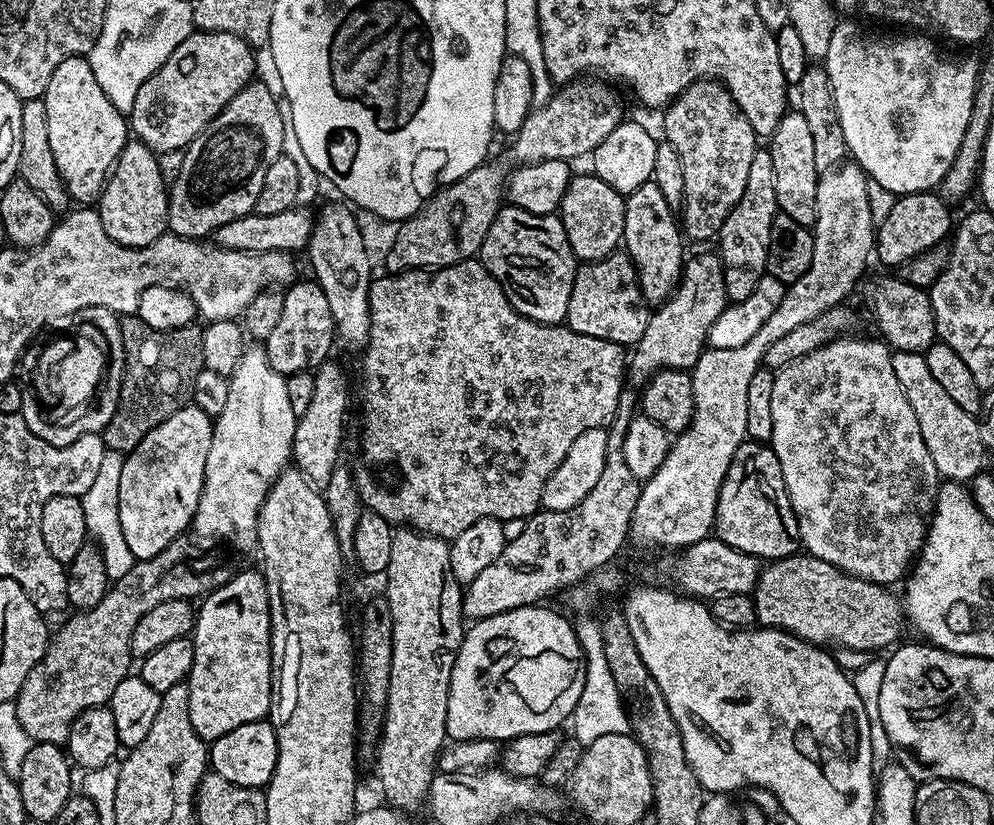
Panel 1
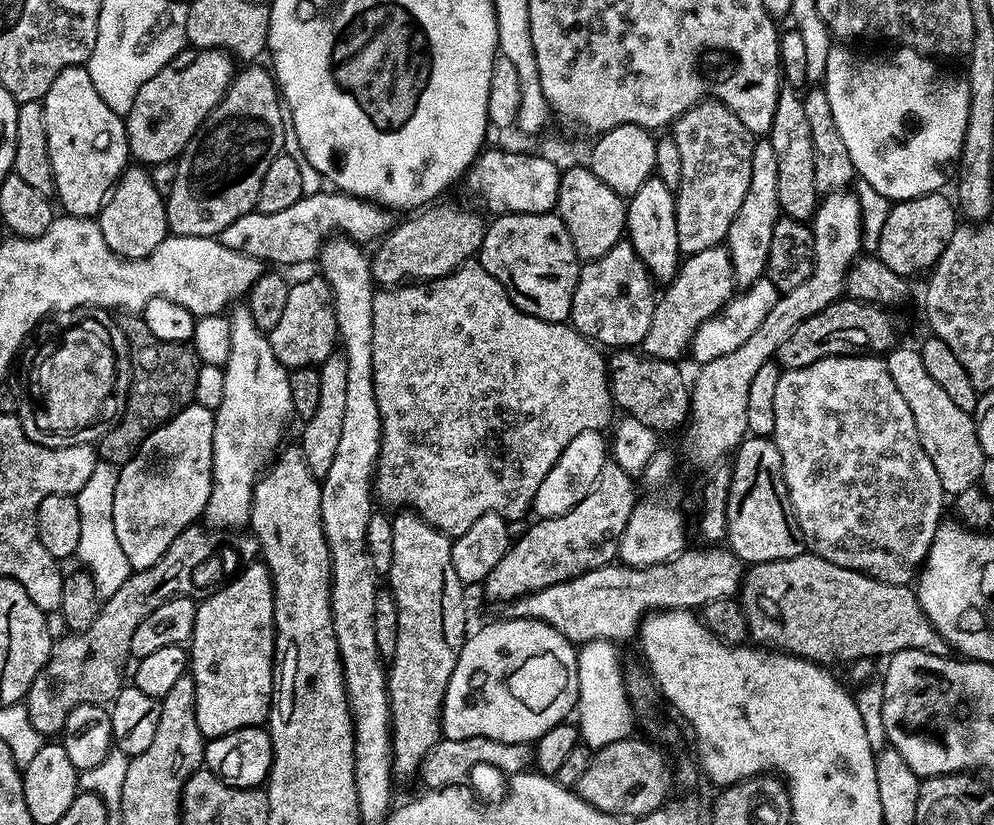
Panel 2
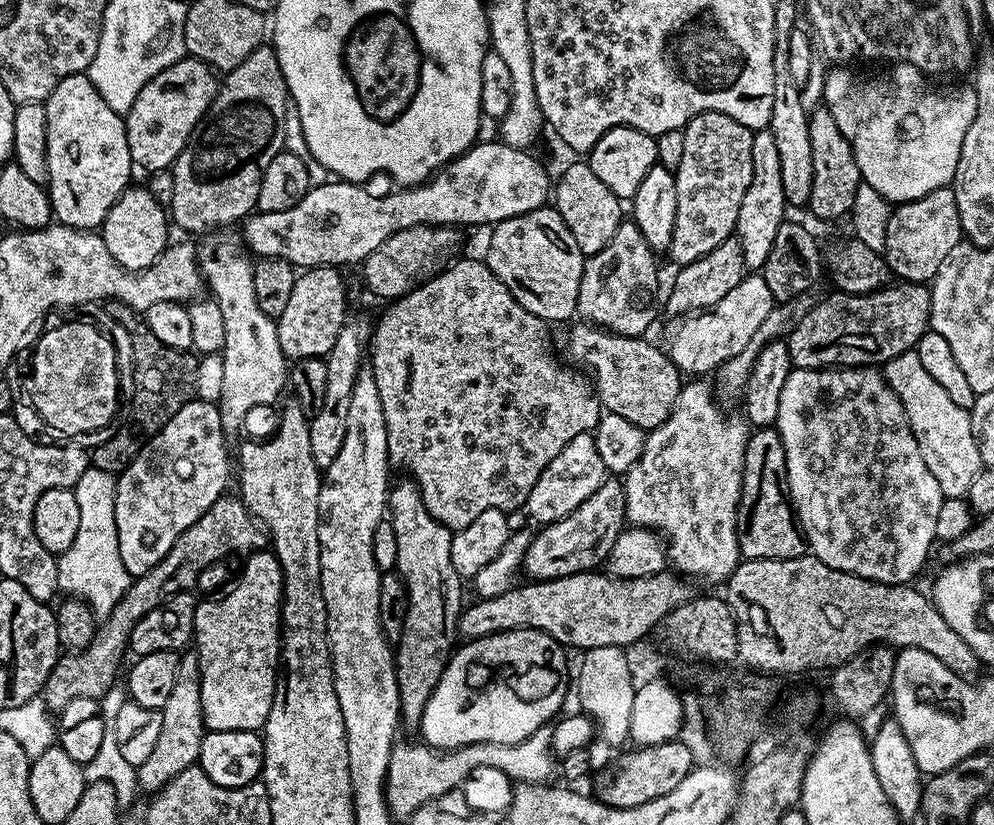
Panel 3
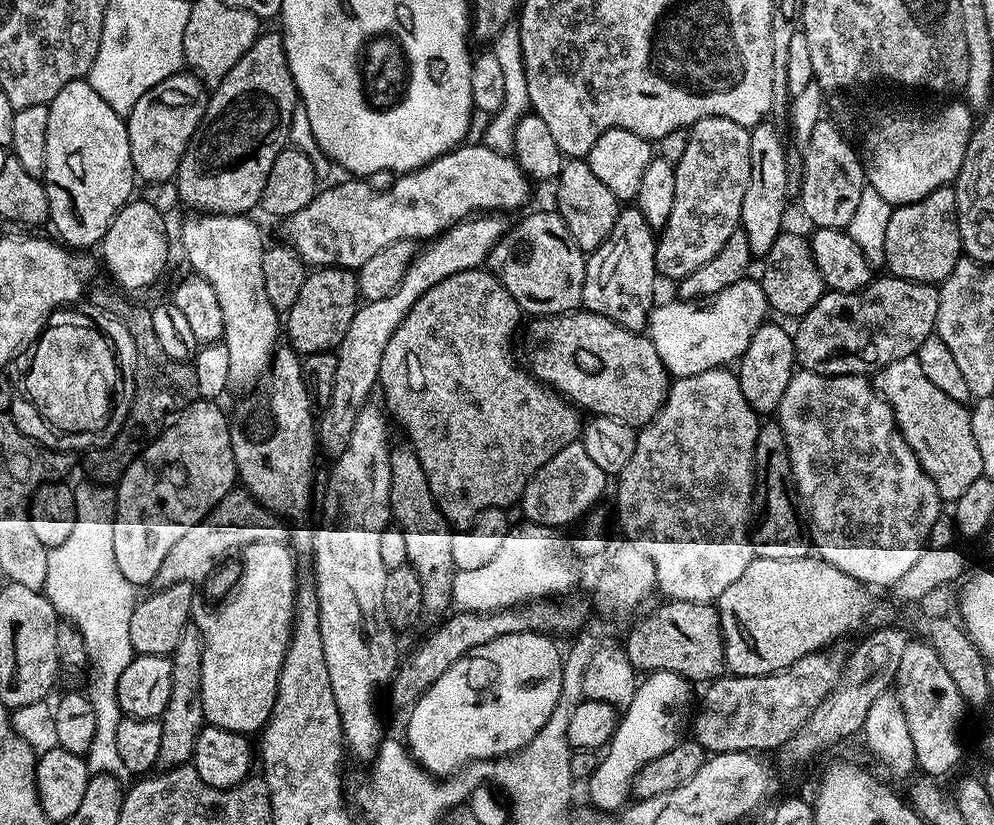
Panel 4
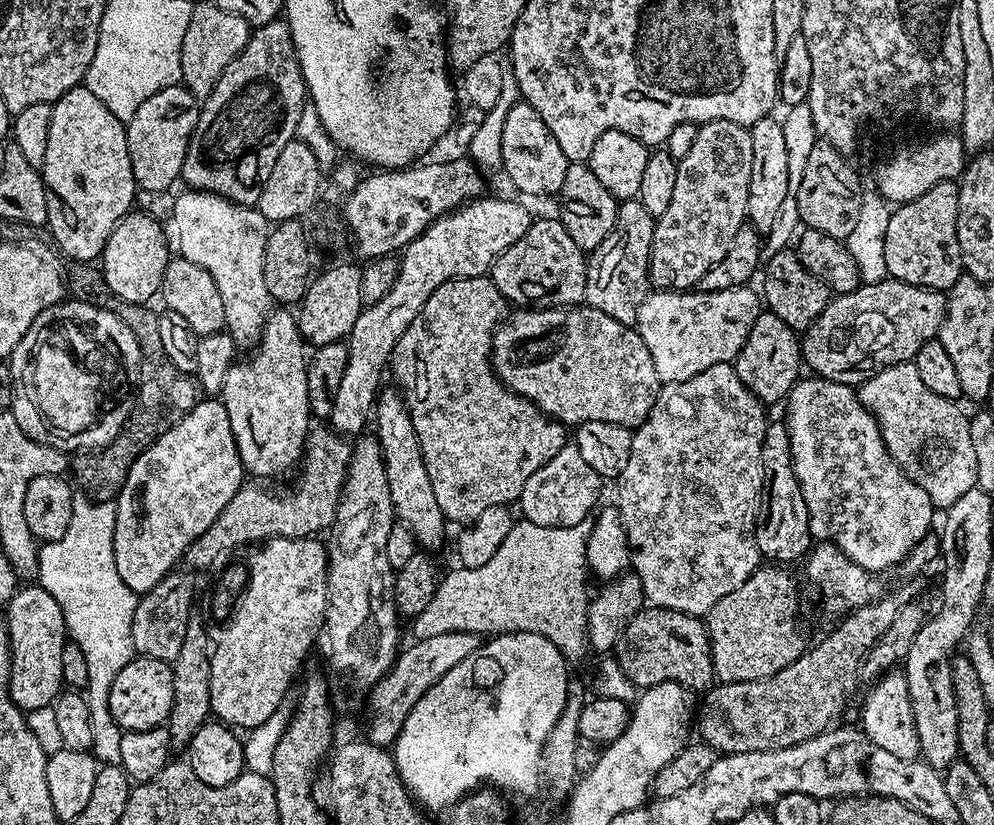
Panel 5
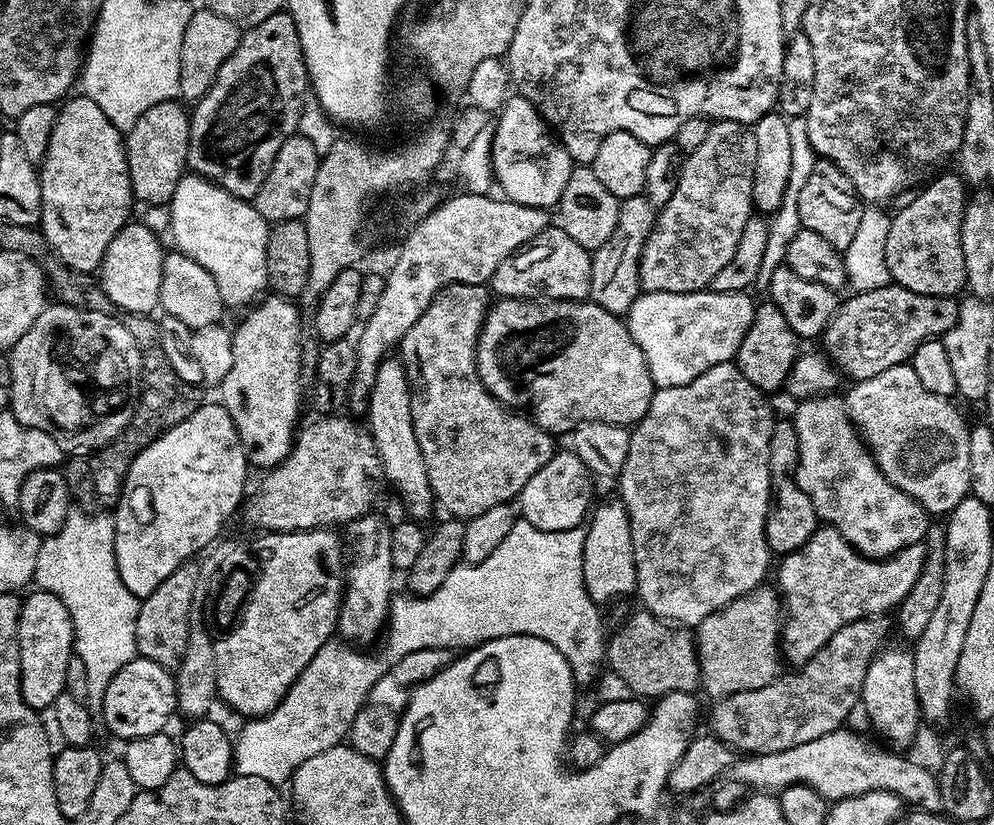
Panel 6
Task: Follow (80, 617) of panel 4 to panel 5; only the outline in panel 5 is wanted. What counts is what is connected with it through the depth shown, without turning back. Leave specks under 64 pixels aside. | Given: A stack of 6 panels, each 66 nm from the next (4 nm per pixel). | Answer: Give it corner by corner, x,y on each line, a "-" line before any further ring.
83,494
73,495
72,517
66,534
57,540
49,540
39,545
40,570
38,573
39,587
46,589
58,602
58,606
64,615
64,626
71,643
82,650
86,657
86,674
88,686
86,699
90,706
90,731
92,734
93,756
100,764
119,764
120,751
122,750
122,738
124,732
114,722
110,714
110,686
114,686
114,678
132,659
132,623
134,622
134,610
138,599
137,593
122,582
118,575
118,566
114,566
114,526
116,525
116,506
110,500
92,500

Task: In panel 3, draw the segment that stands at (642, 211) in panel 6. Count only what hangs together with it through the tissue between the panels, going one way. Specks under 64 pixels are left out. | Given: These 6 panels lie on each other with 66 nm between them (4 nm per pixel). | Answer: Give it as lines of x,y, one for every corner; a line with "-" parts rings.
625,218
620,221
618,230
614,230
614,238
598,250
598,254
587,257
582,270
582,286
578,286
578,306
576,316
581,321
587,322
603,331
613,332
616,336
639,336
656,320
656,299
661,299
660,276
656,273
657,253
642,238
642,230
636,225
636,221

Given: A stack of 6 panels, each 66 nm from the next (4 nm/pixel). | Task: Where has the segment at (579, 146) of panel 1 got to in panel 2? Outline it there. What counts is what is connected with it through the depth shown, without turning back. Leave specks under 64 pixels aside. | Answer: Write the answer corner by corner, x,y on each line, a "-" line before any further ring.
436,202
431,206
425,207
423,210
417,211
415,214
409,215
412,216
409,220
404,220
395,225
392,231
388,233
387,236
383,237
375,245
376,253
373,251
371,253
370,259
372,262
372,278
373,281
377,285
383,286
384,288
394,288
402,284
406,284
409,282
427,282
430,280
436,280
439,276
445,276
446,274
450,274
456,268
460,267
462,264
469,263
479,253
480,247
482,246
482,242
484,241
484,229
486,227
486,220
483,220
482,217
479,216
476,212
471,212
468,208
463,208
460,204
440,204
444,202

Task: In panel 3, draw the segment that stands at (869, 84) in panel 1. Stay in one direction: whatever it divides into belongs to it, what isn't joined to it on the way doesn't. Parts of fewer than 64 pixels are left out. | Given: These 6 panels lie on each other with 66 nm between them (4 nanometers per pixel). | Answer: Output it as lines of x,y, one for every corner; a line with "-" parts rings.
896,62
889,68
885,76
867,80
851,67
833,67
825,78
823,103
854,150
861,181
897,205
951,185
977,101
967,83
939,88
912,64

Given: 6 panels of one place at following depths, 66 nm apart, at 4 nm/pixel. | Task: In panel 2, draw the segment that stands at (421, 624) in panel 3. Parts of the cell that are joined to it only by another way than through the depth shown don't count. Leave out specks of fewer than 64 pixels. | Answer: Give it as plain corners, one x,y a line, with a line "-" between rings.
415,510
397,511
392,516
392,529
394,554
390,558
386,584
394,594
394,602
398,602
398,642
390,657
387,674
388,697
392,703
392,774
393,777
400,778
415,777
432,747
442,739
440,715
444,709
446,690
450,674
454,674
454,666
458,666
458,654
462,654
469,628
464,621
466,586
460,581
458,574
454,574
452,540
430,522
426,522

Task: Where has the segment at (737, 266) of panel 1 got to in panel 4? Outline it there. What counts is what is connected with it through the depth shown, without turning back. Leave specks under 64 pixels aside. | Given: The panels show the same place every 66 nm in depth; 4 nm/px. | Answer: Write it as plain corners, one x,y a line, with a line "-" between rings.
761,122
750,131
750,182
746,186
746,198
742,198
740,228
750,242
753,257
763,258
774,246
774,242
785,231
784,207
788,204
788,156
784,153
784,140
780,132
769,122

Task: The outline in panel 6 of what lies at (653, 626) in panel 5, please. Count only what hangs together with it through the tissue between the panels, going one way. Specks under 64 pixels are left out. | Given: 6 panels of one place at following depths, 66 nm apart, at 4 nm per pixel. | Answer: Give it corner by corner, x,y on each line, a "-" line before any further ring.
639,610
616,633
609,635
606,640
606,664
626,686
630,686
633,697
666,698
671,692
695,693
701,687
700,682
700,659
696,657
696,641
693,633
687,627
668,623
660,620
652,612

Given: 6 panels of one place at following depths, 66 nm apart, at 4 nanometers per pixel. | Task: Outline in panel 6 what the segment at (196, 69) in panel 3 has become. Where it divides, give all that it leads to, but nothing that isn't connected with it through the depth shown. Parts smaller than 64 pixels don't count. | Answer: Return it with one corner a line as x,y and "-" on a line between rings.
176,100
158,102
158,106
150,106
150,110
146,110
126,133
128,173
136,200
147,204
171,205
172,195
180,177
185,175
188,162
190,116
186,108
184,112
183,107
185,105

